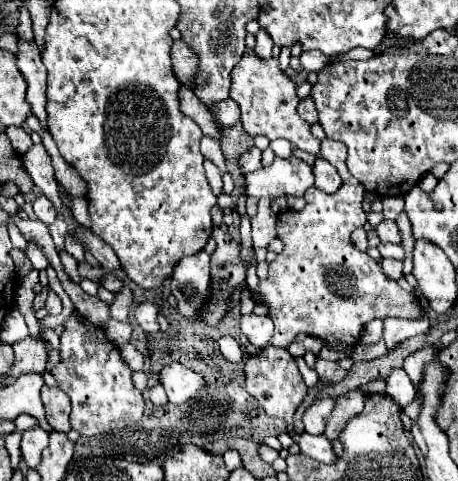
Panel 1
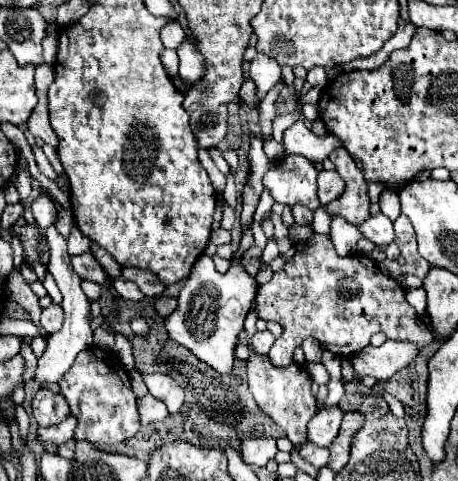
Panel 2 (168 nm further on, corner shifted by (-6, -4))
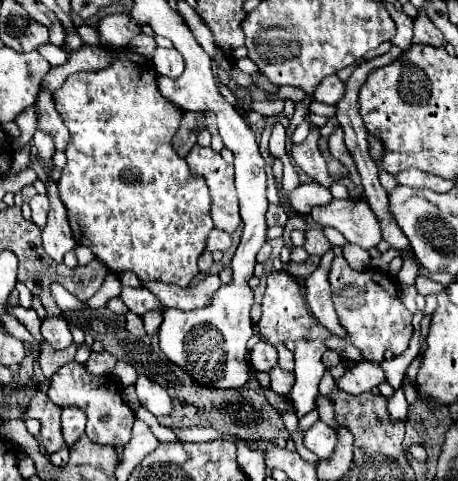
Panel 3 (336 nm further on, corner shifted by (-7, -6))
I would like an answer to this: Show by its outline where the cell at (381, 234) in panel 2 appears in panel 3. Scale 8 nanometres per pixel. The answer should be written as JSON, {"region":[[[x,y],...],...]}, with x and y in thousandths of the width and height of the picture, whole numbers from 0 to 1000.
{"region":[[[727,416],[714,428],[688,428],[679,437],[679,453],[705,474],[736,474],[762,503],[793,511],[797,520],[836,499],[836,486],[828,482],[828,457],[797,416]]]}

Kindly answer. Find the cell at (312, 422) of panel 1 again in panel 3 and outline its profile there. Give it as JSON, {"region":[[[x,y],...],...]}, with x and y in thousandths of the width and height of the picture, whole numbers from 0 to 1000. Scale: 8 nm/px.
{"region":[[[692,873],[670,898],[666,898],[666,927],[692,944],[692,952],[718,952],[727,944],[727,931],[736,923],[736,898],[705,873]]]}

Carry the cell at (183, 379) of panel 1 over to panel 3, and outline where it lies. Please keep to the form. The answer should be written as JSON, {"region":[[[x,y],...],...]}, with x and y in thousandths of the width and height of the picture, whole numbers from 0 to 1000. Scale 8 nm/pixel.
{"region":[[[303,782],[295,794],[299,807],[299,823],[303,836],[334,861],[334,865],[365,865],[378,852],[378,827],[369,823],[365,807],[352,802],[347,794],[321,786],[321,782]]]}

